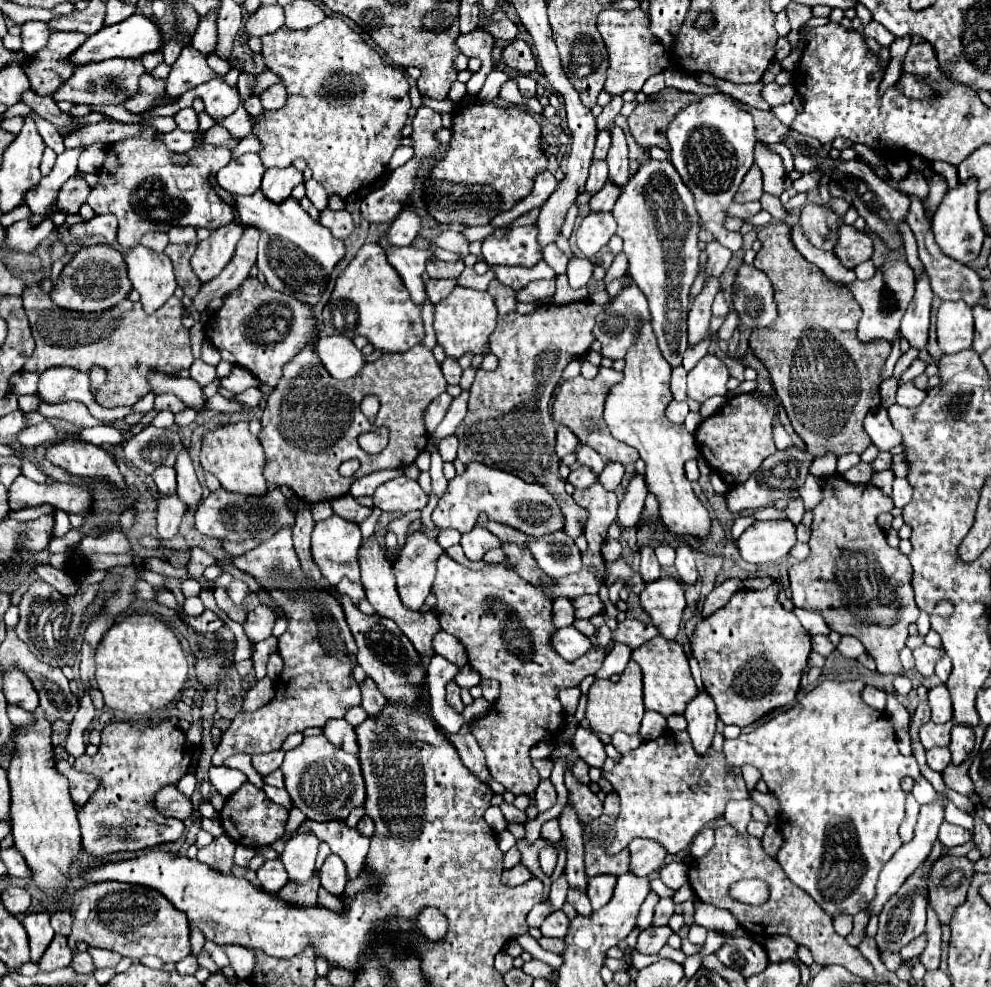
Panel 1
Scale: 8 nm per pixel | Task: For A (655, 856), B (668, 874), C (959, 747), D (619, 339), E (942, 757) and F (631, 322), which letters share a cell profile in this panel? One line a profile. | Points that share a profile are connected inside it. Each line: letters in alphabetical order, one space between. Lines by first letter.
A
B
C
D F
E

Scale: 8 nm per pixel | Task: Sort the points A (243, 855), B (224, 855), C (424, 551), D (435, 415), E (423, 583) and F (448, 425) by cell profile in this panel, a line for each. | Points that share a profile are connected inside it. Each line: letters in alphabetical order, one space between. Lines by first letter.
A
B
C E
D
F

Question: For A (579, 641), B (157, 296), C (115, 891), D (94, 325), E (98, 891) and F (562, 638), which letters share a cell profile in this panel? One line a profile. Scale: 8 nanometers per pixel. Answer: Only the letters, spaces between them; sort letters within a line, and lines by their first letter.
A F
B
C E
D

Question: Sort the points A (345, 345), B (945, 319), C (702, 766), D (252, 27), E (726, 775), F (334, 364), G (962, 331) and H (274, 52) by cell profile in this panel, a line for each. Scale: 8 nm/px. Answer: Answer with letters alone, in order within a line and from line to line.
A F
B G
C E
D
H

